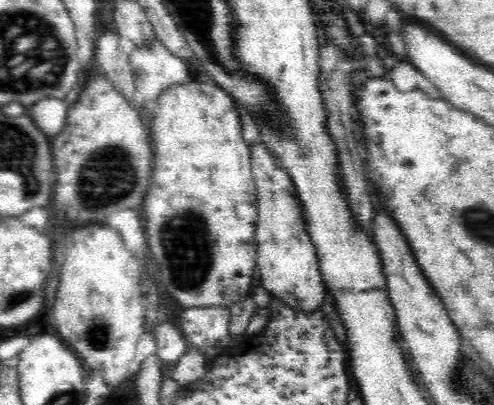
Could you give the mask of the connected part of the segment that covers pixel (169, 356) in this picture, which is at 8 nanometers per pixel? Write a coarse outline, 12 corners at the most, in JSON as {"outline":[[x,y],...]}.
{"outline":[[154,327],[157,355],[164,364],[189,350],[181,328]]}

